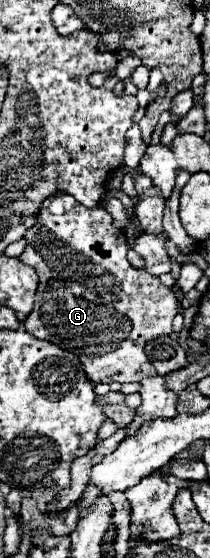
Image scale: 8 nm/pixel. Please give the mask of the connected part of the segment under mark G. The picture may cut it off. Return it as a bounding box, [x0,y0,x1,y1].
[18,190,178,384]

